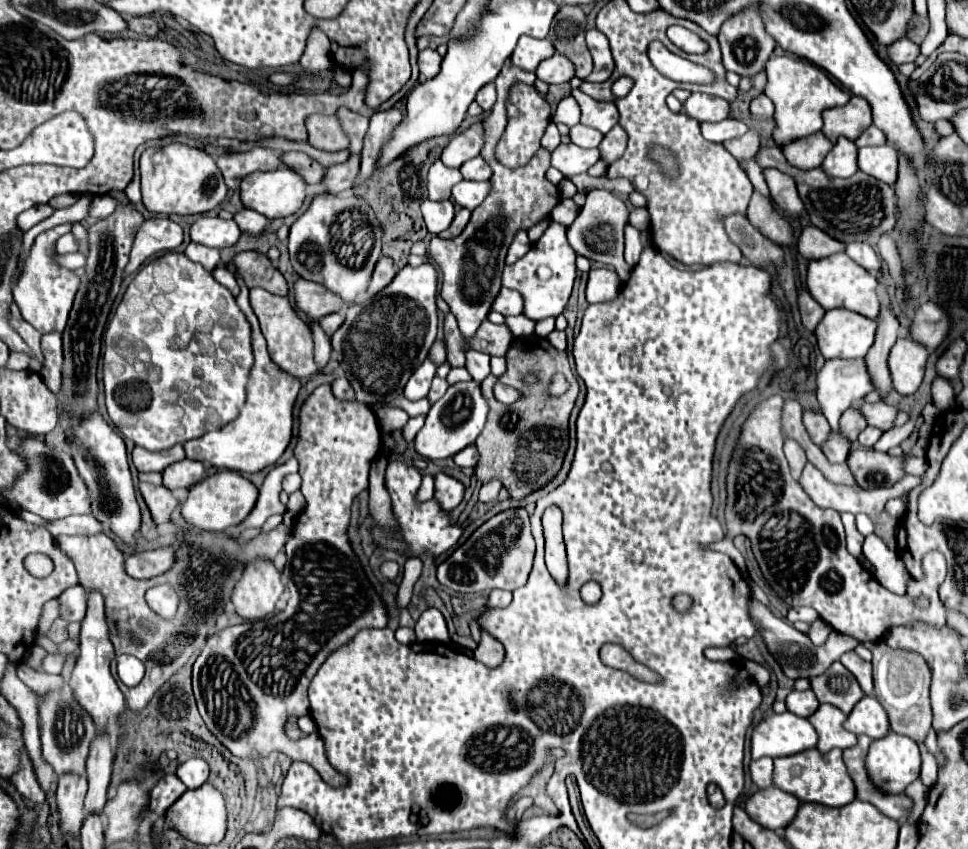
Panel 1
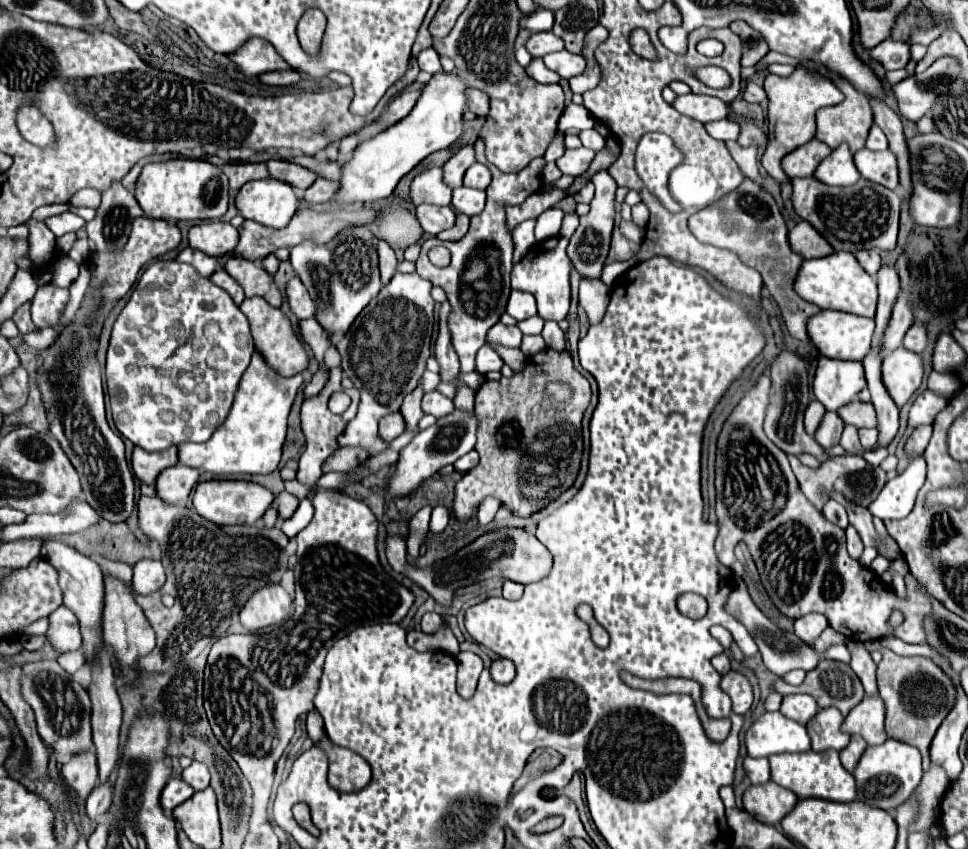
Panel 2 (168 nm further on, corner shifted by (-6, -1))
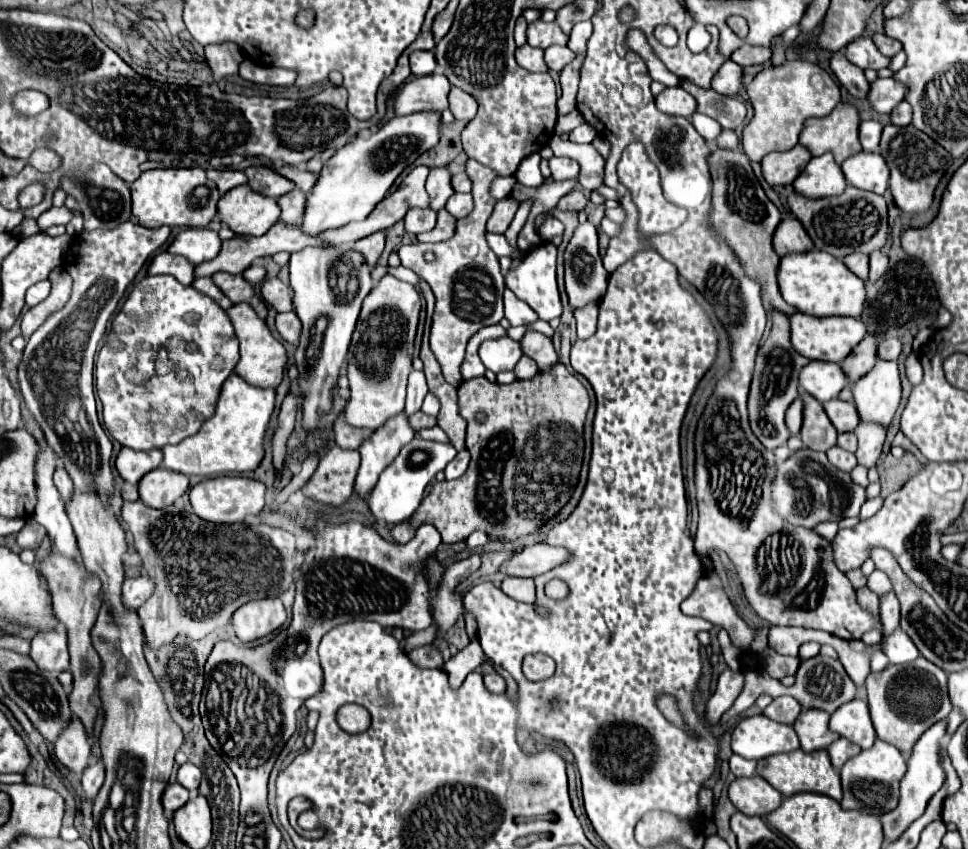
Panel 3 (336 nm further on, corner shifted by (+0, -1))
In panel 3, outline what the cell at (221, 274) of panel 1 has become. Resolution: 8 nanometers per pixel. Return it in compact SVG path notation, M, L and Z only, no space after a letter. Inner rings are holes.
M201 277L201 279L195 279L193 283L191 283L195 289L199 289L201 293L205 293L205 295L209 295L211 299L215 299L225 311L229 309L229 307L233 307L233 301L229 299L229 297L225 297L225 293L213 283L213 279L211 277Z

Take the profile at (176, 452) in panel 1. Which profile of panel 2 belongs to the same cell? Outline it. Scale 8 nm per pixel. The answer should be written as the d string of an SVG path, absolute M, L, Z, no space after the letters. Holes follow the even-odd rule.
M175 445L165 451L155 451L155 453L135 447L133 455L131 455L131 467L133 467L135 477L147 485L153 485L157 475L175 463L177 463L177 447Z

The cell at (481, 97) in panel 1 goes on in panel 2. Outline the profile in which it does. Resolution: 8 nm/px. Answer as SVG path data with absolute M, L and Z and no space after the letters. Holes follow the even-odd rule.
M471 89L467 91L467 109L473 111L477 117L485 117L489 111L489 99L483 91Z

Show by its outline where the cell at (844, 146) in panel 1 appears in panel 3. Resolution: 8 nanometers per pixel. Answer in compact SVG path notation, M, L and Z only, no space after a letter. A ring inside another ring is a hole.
M825 153L807 163L805 171L801 171L801 175L793 181L793 187L805 197L821 199L829 195L841 195L847 187L847 181L833 155Z

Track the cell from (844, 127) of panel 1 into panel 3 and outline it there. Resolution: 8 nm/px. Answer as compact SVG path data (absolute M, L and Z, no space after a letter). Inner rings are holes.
M841 101L829 115L807 119L799 143L805 145L813 155L831 151L835 161L841 165L847 157L861 151L859 123L861 119L857 109Z

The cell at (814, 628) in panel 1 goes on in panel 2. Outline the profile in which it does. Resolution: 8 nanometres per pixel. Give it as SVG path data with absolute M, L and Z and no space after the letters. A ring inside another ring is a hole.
M835 645L835 647L829 647L829 651L825 653L827 659L837 659L837 661L843 661L843 663L849 663L851 659L851 653L845 645Z

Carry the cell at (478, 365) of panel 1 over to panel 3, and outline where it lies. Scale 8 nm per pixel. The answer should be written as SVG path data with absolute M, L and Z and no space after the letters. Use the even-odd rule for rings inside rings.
M511 337L485 341L479 347L479 357L481 357L483 365L493 373L511 371L515 367L515 363L521 359L521 355L523 355L521 345L517 341L513 341Z

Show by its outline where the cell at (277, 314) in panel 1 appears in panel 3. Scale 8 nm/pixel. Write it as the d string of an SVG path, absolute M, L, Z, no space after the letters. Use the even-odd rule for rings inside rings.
M249 303L233 305L227 311L227 315L235 327L235 335L239 339L239 353L241 353L235 373L241 375L247 383L253 383L255 387L277 387L281 383L285 367L287 367L285 347L271 335L267 323L253 311L253 307L249 307Z

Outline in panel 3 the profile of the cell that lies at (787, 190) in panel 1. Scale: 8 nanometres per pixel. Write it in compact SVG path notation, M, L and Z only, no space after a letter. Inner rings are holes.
M787 61L781 67L769 67L757 73L747 93L753 103L753 119L743 131L743 147L751 161L761 161L771 151L793 149L799 143L799 135L809 117L825 117L839 103L841 93L835 81L817 65L809 61ZM811 75L823 77L823 91L811 85Z

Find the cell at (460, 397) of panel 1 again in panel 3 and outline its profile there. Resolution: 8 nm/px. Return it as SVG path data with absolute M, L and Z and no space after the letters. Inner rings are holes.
M413 437L409 445L405 445L399 455L393 459L393 463L381 473L377 485L373 487L369 495L369 509L379 521L387 523L401 523L409 519L415 509L421 503L423 491L427 483L445 469L445 465L457 455L457 449L451 447L451 443L437 443L437 441L425 441L421 437Z

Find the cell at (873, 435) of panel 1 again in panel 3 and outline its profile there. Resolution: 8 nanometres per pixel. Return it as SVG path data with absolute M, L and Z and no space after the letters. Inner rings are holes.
M841 433L837 439L837 445L841 445L847 451L857 451L857 435L855 433Z

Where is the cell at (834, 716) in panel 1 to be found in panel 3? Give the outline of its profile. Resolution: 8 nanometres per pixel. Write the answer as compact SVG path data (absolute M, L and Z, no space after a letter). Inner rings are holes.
M817 709L801 711L801 715L793 725L793 729L799 735L801 749L805 749L807 753L815 749L827 749L833 741L839 739L837 733L829 731L829 717L831 717L829 713Z

